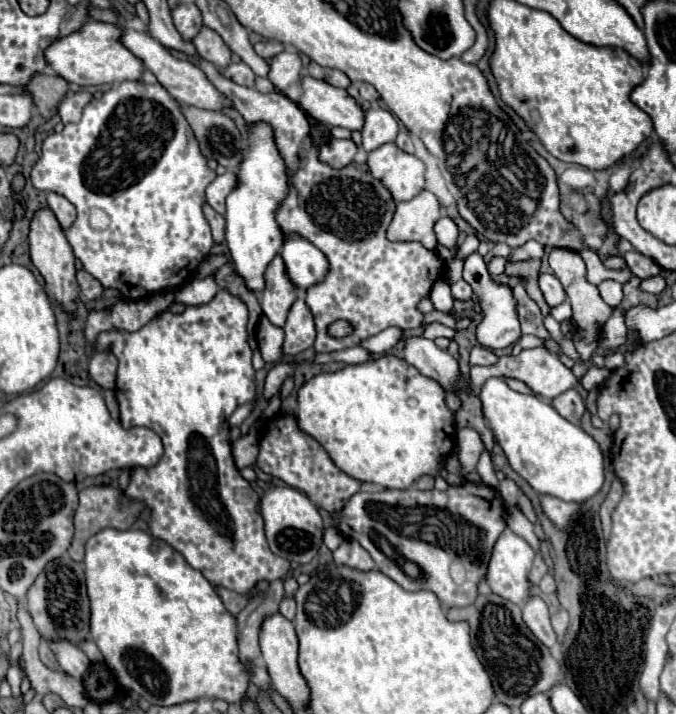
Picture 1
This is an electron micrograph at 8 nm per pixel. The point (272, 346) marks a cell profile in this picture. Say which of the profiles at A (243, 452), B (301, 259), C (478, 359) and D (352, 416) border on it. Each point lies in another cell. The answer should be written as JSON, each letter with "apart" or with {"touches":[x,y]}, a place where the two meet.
{"A":"apart","B":"apart","C":"apart","D":"apart"}

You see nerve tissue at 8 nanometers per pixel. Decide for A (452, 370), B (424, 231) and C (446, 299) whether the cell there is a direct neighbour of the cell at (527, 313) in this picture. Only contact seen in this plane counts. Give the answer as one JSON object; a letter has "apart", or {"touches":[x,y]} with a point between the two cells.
{"A":"apart","B":"apart","C":"apart"}

